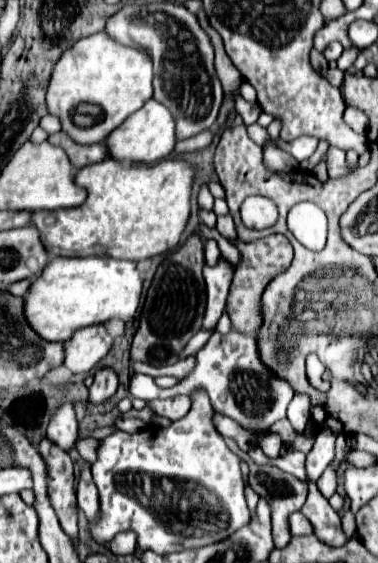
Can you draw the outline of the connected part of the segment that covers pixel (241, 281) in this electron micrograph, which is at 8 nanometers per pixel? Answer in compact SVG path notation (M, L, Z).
M269 235L265 239L253 241L253 243L237 241L235 245L241 251L241 263L235 267L235 275L233 275L233 283L231 283L231 291L229 291L229 299L227 299L227 313L231 317L235 331L257 337L261 331L261 325L263 325L261 293L265 291L265 287L271 283L273 277L277 277L291 265L293 249L291 249L291 243L287 241L287 237L283 237L283 235Z

